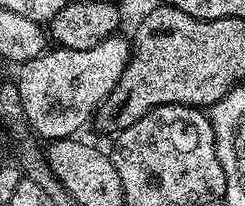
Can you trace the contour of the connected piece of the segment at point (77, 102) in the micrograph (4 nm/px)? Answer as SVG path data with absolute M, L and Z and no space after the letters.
M115 36L105 38L100 44L83 50L50 48L46 53L21 63L17 67L16 85L20 92L20 104L24 108L24 116L28 126L31 126L40 137L46 138L45 140L75 137L79 133L77 130L89 118L91 121L97 115L99 106L114 91L120 76L124 76L124 68L130 63L131 53L131 43L127 39L125 42L122 36Z

